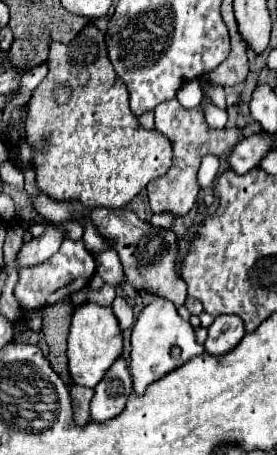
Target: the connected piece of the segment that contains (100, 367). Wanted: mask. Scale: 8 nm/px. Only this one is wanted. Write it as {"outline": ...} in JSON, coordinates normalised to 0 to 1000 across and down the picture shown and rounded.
{"outline":[[[343,666],[278,670],[249,723],[249,763],[242,763],[249,820],[264,837],[300,851],[343,851],[372,833],[386,811],[437,785],[437,776],[444,776],[444,732],[408,679]]]}

